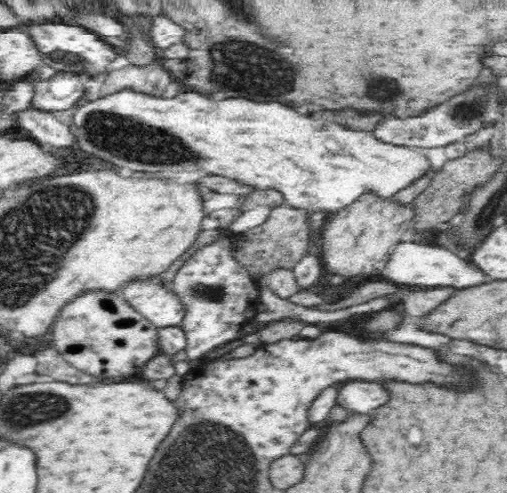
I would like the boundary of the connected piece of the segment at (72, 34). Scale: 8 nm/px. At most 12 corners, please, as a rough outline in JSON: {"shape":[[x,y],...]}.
{"shape":[[59,21],[29,26],[41,56],[85,57],[107,72],[119,53],[99,35]]}

